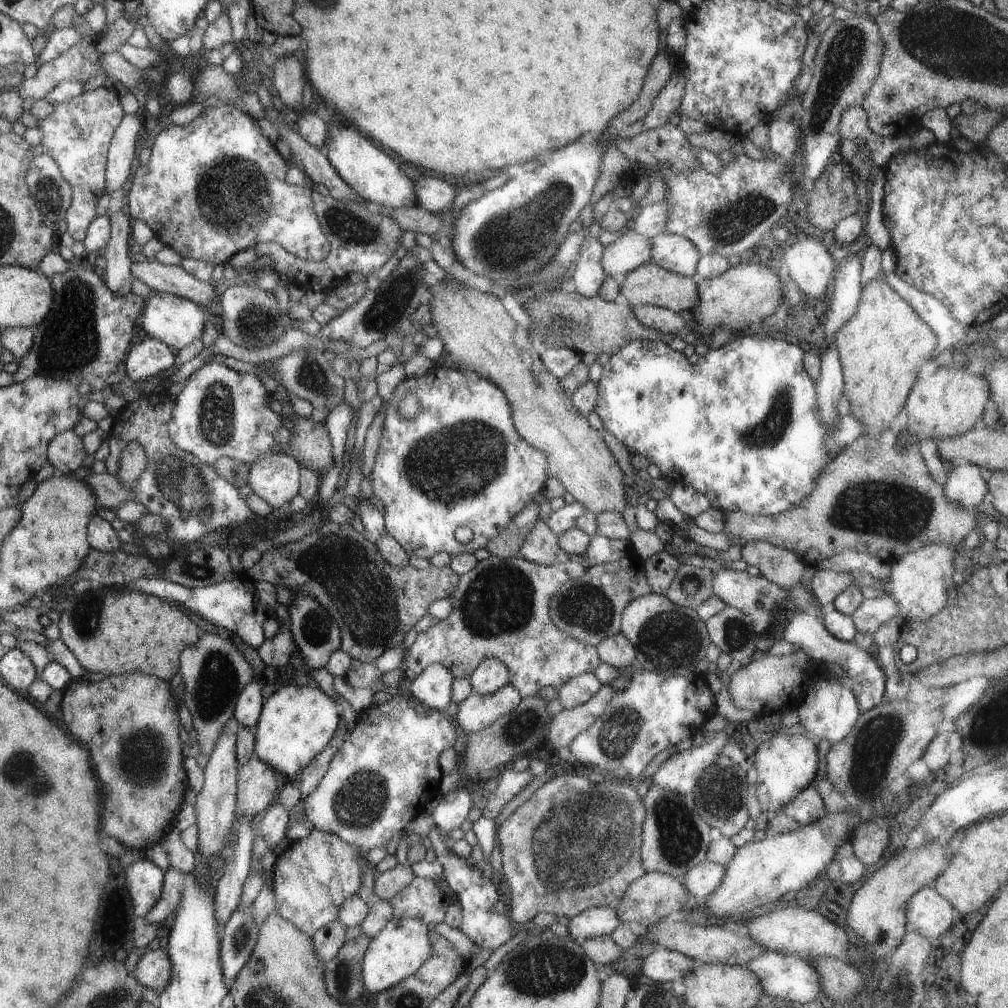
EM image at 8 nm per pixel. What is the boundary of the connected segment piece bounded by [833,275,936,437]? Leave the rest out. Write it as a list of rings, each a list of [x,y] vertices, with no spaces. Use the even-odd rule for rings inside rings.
[[[879,275],[860,292],[854,313],[833,337],[843,374],[848,414],[861,425],[861,434],[876,437],[901,410],[919,368],[931,358],[936,336]]]

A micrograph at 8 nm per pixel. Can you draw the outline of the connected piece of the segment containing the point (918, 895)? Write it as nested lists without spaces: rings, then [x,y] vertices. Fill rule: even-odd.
[[[933,886],[920,888],[906,902],[906,925],[904,932],[916,932],[925,938],[943,934],[953,922],[961,920],[961,914],[941,898]]]

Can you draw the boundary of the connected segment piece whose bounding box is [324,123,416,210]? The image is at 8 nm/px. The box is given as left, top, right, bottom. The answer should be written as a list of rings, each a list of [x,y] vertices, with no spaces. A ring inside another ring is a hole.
[[[332,123],[329,126],[330,137],[324,146],[329,164],[342,182],[357,194],[357,198],[387,210],[409,208],[415,204],[414,182],[407,178],[401,166],[398,167],[389,156],[385,156],[385,152],[371,146],[371,142],[357,134],[357,130],[343,126],[335,128]]]

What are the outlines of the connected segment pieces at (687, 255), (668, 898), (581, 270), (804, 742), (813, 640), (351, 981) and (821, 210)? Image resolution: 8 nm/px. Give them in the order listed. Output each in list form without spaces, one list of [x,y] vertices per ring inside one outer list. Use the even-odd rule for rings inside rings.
[[[662,231],[649,238],[649,261],[664,270],[691,277],[700,255],[685,238]]]
[[[657,871],[644,872],[629,884],[622,894],[619,904],[613,910],[620,923],[638,921],[643,926],[652,925],[670,912],[679,911],[686,896],[686,890],[682,885],[682,876],[672,877]]]
[[[590,235],[581,244],[581,250],[571,274],[571,282],[575,285],[576,294],[583,297],[598,294],[605,277],[600,264],[602,248],[598,238]]]
[[[776,732],[758,744],[753,753],[754,768],[757,773],[755,779],[755,795],[759,803],[760,812],[767,818],[777,814],[784,804],[787,804],[801,790],[814,782],[817,772],[817,748],[811,739],[795,734]]]
[[[799,613],[792,615],[784,624],[781,639],[798,646],[805,655],[821,663],[835,663],[843,669],[846,674],[850,691],[855,695],[859,712],[865,712],[879,704],[884,696],[884,678],[879,665],[876,663],[873,652],[861,650],[851,642],[845,642],[831,636],[822,621],[815,615]]]
[[[361,932],[346,941],[336,955],[324,964],[324,982],[327,994],[337,998],[341,1004],[353,1004],[353,1000],[364,992],[360,977],[360,964],[370,938]]]
[[[844,161],[826,165],[814,179],[812,190],[805,194],[809,223],[823,232],[832,228],[843,218],[858,210],[854,182]]]

